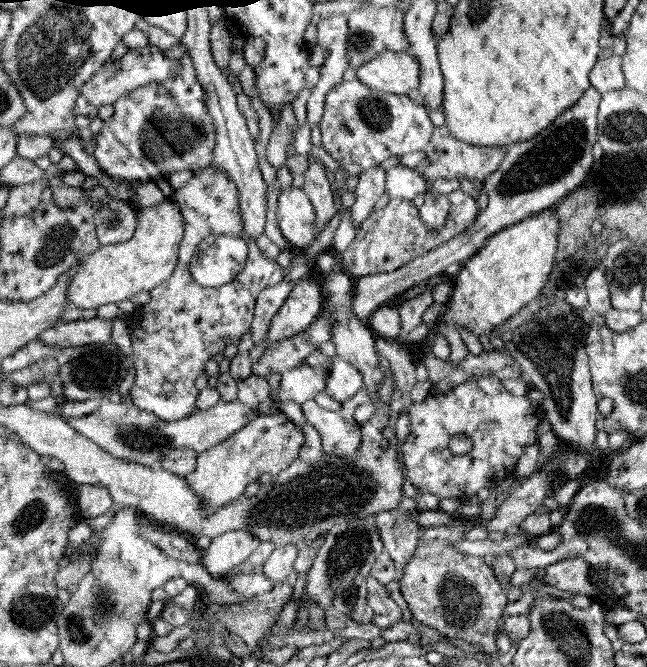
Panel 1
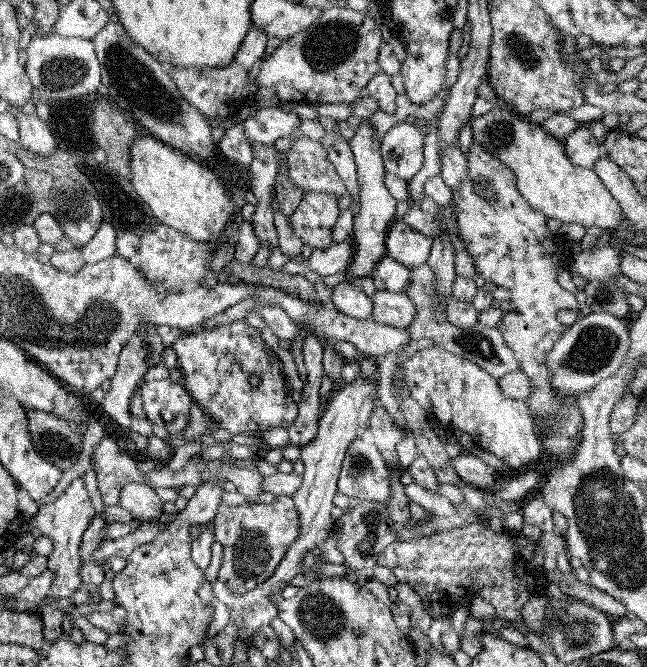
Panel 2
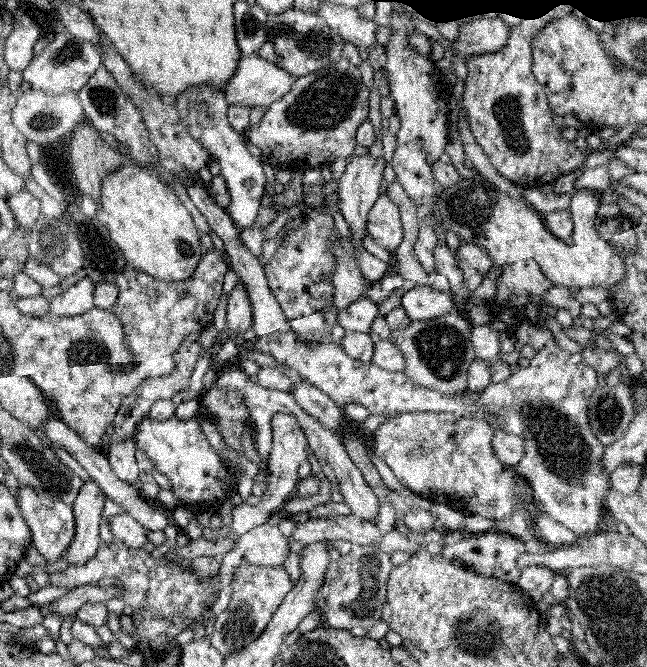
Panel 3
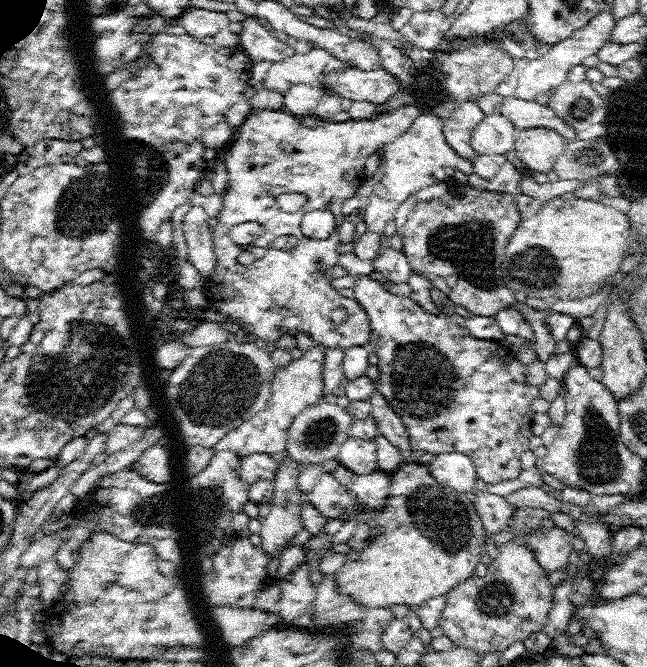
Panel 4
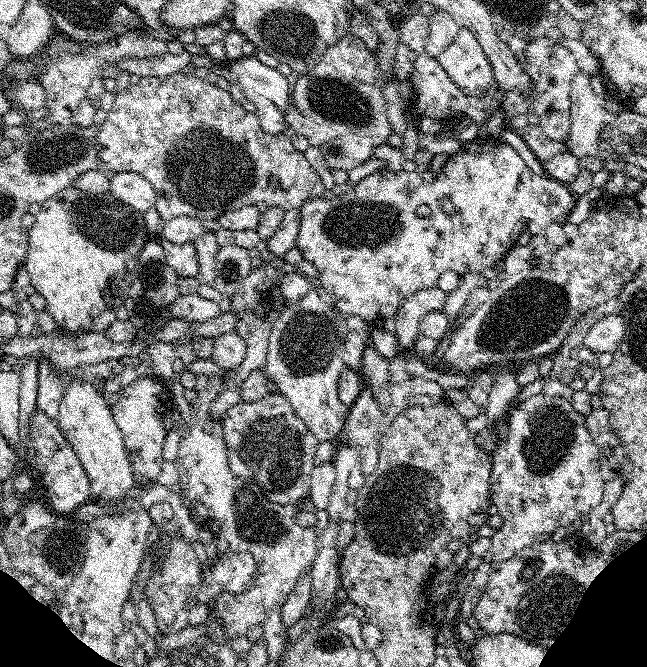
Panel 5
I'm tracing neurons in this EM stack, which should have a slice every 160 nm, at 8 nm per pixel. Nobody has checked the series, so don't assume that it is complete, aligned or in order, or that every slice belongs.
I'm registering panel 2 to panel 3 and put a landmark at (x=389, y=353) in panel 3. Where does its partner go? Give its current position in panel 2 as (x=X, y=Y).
(x=373, y=295)

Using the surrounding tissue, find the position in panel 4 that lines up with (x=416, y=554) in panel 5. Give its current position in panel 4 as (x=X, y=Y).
(x=32, y=382)

